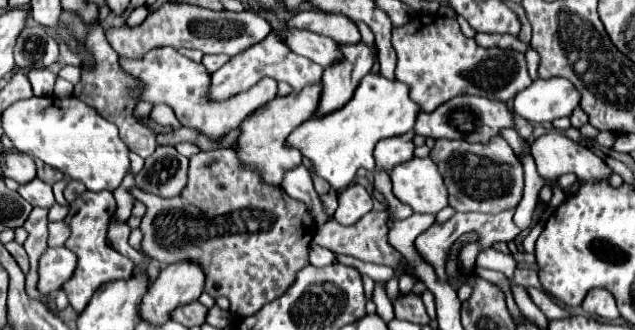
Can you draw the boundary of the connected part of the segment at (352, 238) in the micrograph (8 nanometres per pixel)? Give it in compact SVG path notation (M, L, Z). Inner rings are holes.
M377 208L373 212L369 212L369 216L363 216L363 220L359 220L357 224L353 226L343 226L343 224L337 224L335 220L331 220L331 224L323 224L317 228L313 240L331 250L331 252L337 252L337 254L347 254L347 256L353 256L353 258L359 258L363 262L373 262L373 264L385 264L385 266L391 266L393 270L401 268L405 274L415 276L415 268L407 262L407 258L397 252L391 244L389 244L389 224L387 224L387 210L383 208Z

